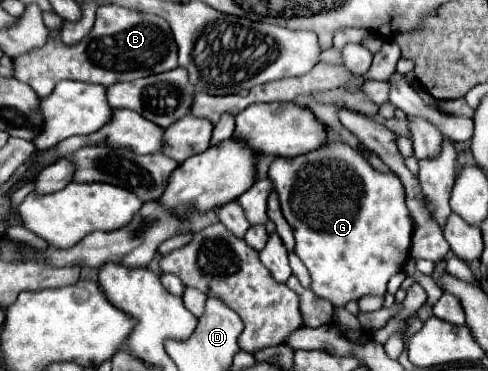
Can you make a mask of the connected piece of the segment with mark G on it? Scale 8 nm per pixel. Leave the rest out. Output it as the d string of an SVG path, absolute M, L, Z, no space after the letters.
M326 127L326 143L316 149L316 151L310 151L306 155L298 155L298 157L276 157L270 165L270 171L268 171L268 177L274 185L274 191L278 193L278 199L280 199L280 207L282 207L282 213L286 217L286 221L290 223L292 231L294 231L294 237L296 237L296 255L302 259L302 263L306 265L306 269L310 271L310 277L312 277L312 291L322 297L322 299L328 299L334 307L344 307L348 301L352 299L360 299L364 295L384 295L386 293L386 283L392 275L400 273L406 265L406 259L408 259L408 253L410 253L410 245L412 245L412 219L410 219L410 213L404 205L404 187L402 187L402 181L398 179L398 175L394 173L378 173L362 155L358 149L352 149L342 137L338 131Z

